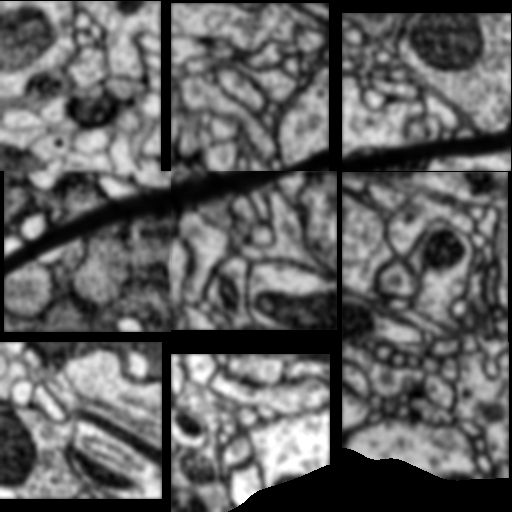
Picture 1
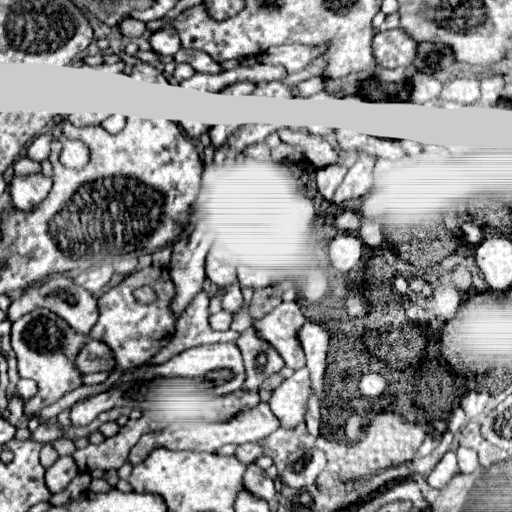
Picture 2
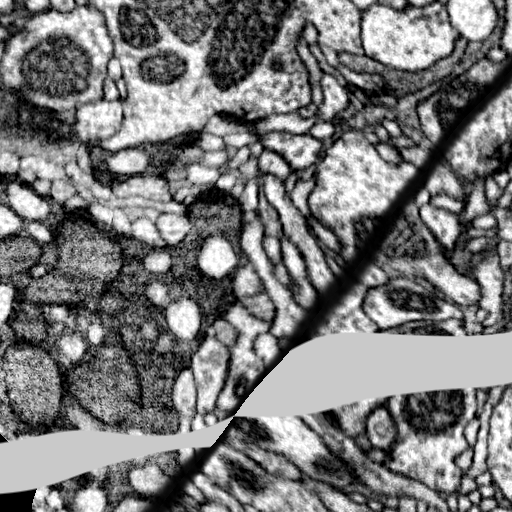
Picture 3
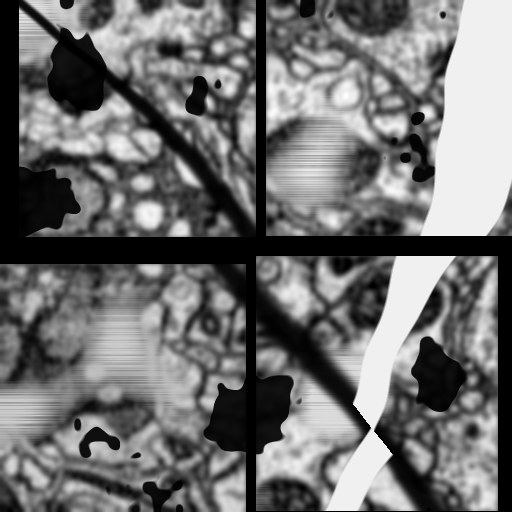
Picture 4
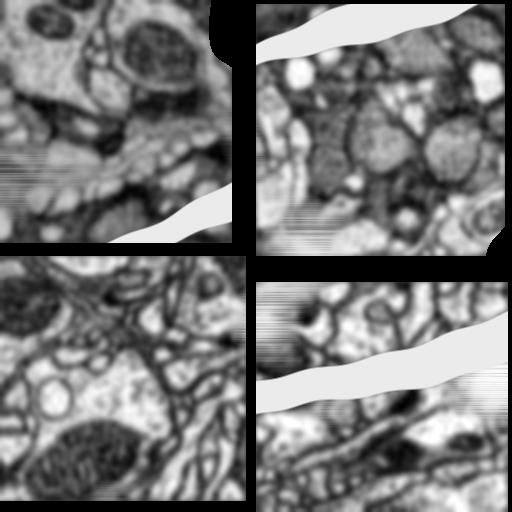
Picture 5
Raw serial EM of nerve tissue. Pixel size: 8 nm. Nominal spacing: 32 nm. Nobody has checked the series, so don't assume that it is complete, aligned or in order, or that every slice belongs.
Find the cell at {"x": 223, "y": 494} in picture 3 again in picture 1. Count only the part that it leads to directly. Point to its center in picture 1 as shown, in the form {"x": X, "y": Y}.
{"x": 248, "y": 417}

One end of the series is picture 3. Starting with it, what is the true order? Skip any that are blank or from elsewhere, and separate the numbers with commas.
3, 5, 4, 2, 1

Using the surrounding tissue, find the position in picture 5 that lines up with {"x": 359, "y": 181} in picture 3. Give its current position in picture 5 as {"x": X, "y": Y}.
{"x": 126, "y": 398}

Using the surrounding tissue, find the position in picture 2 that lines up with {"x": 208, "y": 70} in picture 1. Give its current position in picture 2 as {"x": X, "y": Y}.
{"x": 263, "y": 78}

